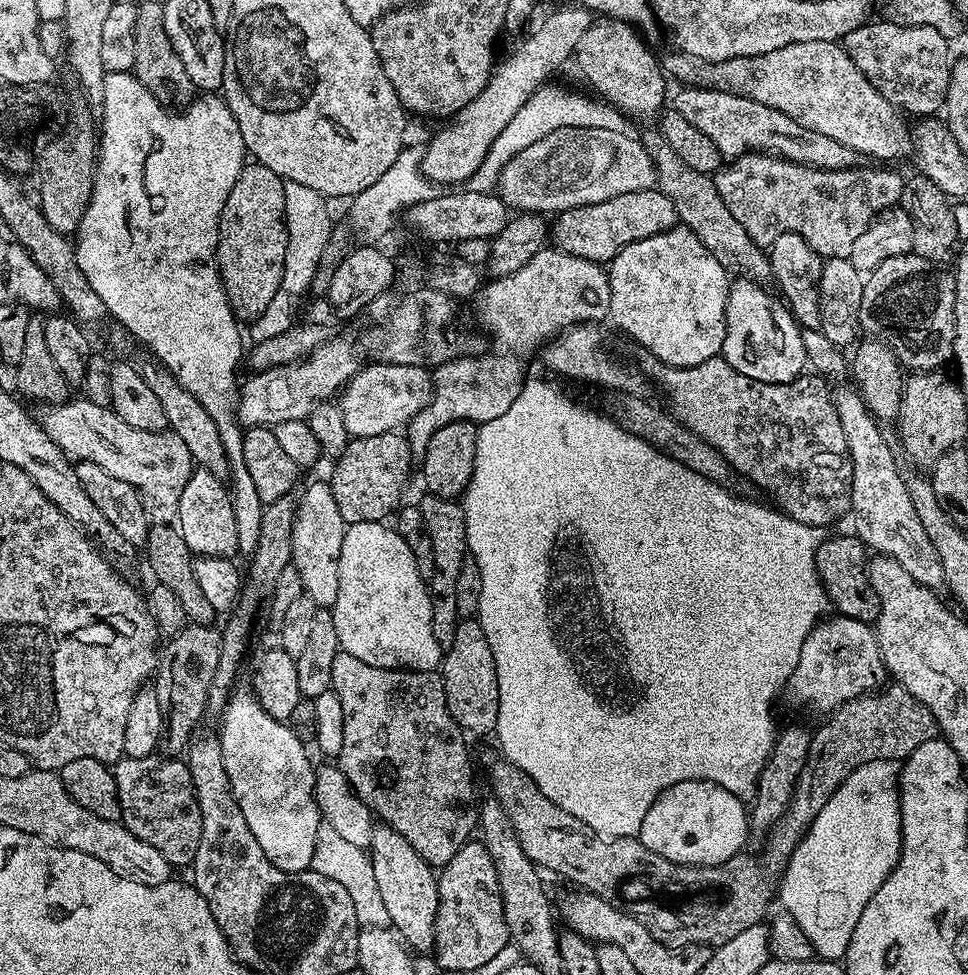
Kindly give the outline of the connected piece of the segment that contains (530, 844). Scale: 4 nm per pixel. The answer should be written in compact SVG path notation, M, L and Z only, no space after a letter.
M895 682L847 700L825 720L828 721L820 729L812 732L808 757L796 779L792 800L763 841L764 853L757 864L749 854L735 856L721 864L675 864L662 858L662 854L654 854L654 850L646 850L638 838L599 836L590 826L566 814L562 806L550 802L521 768L503 758L497 758L492 764L490 792L505 808L522 850L538 869L545 873L557 872L577 889L601 896L642 922L658 942L670 948L719 946L769 915L768 903L771 900L773 903L788 859L814 822L818 810L830 802L836 788L846 782L850 773L867 760L903 762L931 745L928 743L938 736L934 714L930 714L910 690Z

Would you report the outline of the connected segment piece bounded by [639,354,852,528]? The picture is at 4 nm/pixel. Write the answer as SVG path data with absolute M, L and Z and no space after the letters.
M647 354L641 355L639 367L642 369L643 375L649 381L652 380L668 395L670 411L681 424L685 424L690 430L694 430L694 434L698 434L698 438L702 438L706 442L710 442L710 446L714 446L726 458L726 462L735 472L739 472L749 485L761 488L766 495L769 496L771 503L775 505L779 511L785 516L794 518L798 522L807 524L810 528L824 528L832 524L835 520L840 520L843 516L847 517L852 510L852 459L848 453L846 446L846 433L842 431L842 418L838 418L838 410L834 399L833 389L827 388L825 381L816 374L802 374L796 380L791 380L785 384L771 384L770 382L758 382L754 378L746 378L746 374L738 374L738 370L734 370L734 366L730 366L730 362L724 360L723 355L710 358L706 362L698 362L698 366L686 366L685 368L675 368L669 364L664 364L658 358Z

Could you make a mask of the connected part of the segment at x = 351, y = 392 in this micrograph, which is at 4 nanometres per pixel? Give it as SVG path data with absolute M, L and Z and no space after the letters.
M370 362L342 387L336 405L349 437L370 437L405 429L431 402L434 388L433 373L425 365Z

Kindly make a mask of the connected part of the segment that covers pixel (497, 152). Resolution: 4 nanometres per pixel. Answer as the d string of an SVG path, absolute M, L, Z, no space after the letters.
M551 86L539 88L524 103L522 110L518 110L518 114L514 114L514 118L510 118L506 130L502 130L502 134L498 134L498 138L494 142L494 146L490 146L482 166L478 166L478 170L473 174L470 188L478 192L489 191L499 181L500 172L510 158L517 156L522 150L526 150L526 146L534 146L534 142L546 138L546 134L557 132L559 128L623 129L625 117L607 103L601 102L599 99L596 100L587 100L584 96L571 96L564 88L551 88Z

